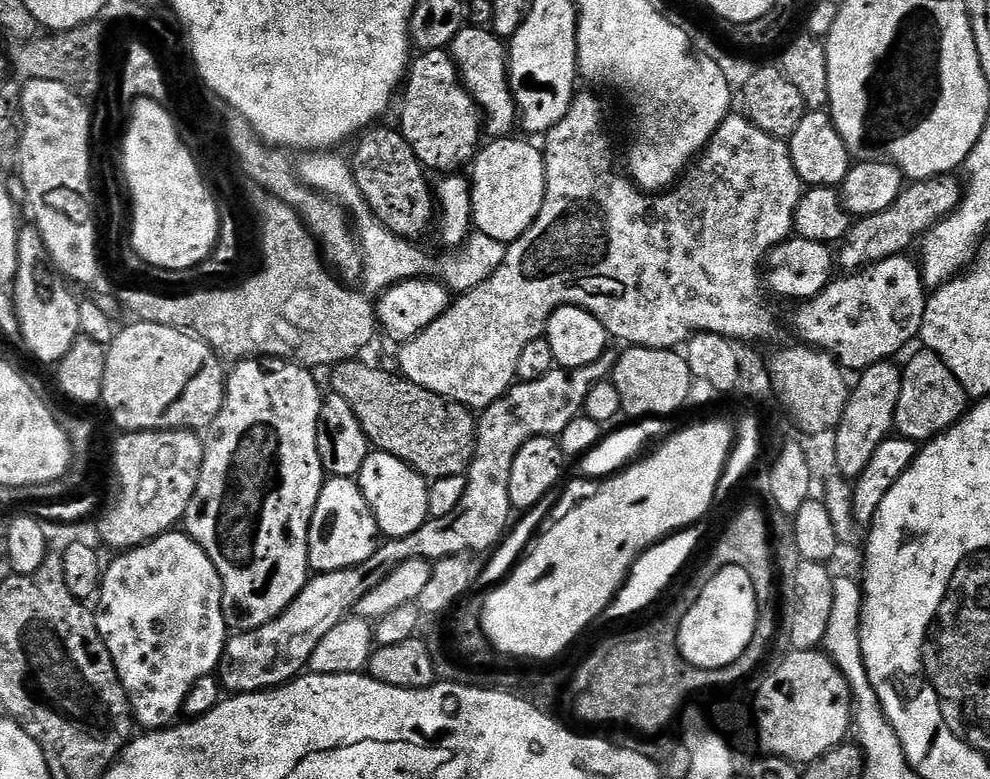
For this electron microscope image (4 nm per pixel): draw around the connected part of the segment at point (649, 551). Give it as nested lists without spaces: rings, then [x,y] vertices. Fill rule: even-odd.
[[[692,516],[692,520],[675,524],[673,528],[668,528],[668,532],[660,532],[660,536],[648,540],[648,544],[644,544],[644,548],[639,549],[636,556],[632,556],[632,560],[628,560],[628,568],[624,568],[620,584],[612,588],[612,596],[604,600],[604,608],[600,608],[596,616],[592,616],[592,626],[607,620],[624,620],[627,616],[642,611],[675,578],[676,571],[691,558],[692,551],[704,532],[704,526],[697,516]]]

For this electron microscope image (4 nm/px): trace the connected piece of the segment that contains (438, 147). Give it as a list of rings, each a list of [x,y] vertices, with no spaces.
[[[448,50],[420,52],[409,63],[402,91],[398,96],[400,124],[398,130],[410,142],[416,161],[436,174],[456,174],[467,169],[482,147],[480,107],[466,90],[460,72]]]

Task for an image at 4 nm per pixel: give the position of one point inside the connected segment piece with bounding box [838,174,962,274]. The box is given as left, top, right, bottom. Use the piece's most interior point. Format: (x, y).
(919, 207)

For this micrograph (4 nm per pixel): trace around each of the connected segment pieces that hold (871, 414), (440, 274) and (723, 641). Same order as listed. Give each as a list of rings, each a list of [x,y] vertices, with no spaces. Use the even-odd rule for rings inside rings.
[[[893,361],[876,363],[862,371],[861,380],[848,397],[840,425],[835,429],[835,462],[839,475],[855,480],[865,470],[871,455],[891,435],[896,421],[903,369]]]
[[[332,150],[323,152],[309,152],[299,157],[298,179],[316,192],[331,197],[344,209],[354,225],[355,237],[359,241],[360,252],[363,256],[362,280],[368,283],[369,293],[382,294],[387,288],[393,288],[407,280],[431,278],[439,280],[449,293],[463,294],[474,290],[474,286],[482,286],[508,253],[507,247],[498,242],[498,238],[489,238],[488,235],[473,231],[463,245],[457,247],[449,256],[431,256],[420,248],[415,248],[415,243],[409,242],[403,236],[395,236],[382,221],[370,210],[364,201],[364,195],[358,190],[358,182],[352,173],[352,165]]]
[[[726,566],[714,574],[706,590],[690,606],[680,627],[680,653],[699,668],[725,668],[730,666],[750,646],[756,629],[756,591],[750,574],[738,566]]]

